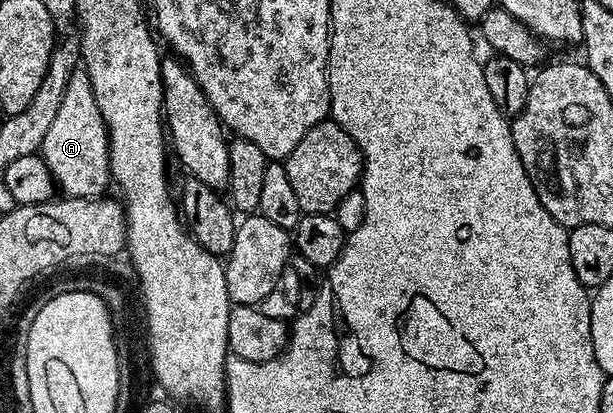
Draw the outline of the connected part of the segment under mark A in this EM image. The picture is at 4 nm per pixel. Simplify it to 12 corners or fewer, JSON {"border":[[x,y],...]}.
{"border":[[70,74],[39,152],[68,197],[108,191],[107,125]]}

